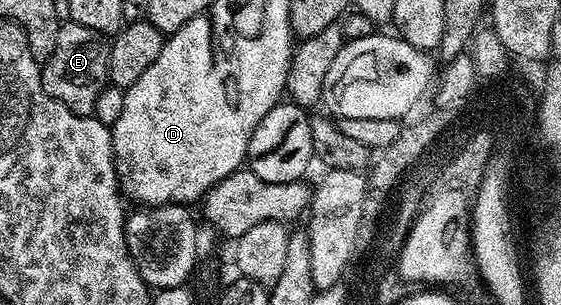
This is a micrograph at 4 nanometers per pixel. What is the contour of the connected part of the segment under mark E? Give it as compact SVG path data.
M60 23L57 34L57 50L42 65L43 89L57 102L61 102L73 114L89 116L94 113L97 98L108 87L107 49L108 41L100 32L89 30L89 26Z

